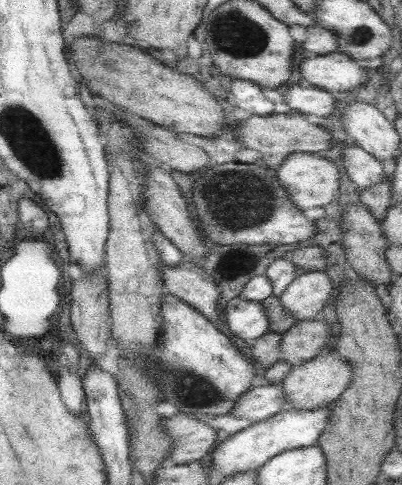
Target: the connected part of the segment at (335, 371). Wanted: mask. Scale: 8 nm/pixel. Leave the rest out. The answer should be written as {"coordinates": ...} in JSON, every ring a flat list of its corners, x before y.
{"coordinates":[[326,348,322,353,298,366,290,367,286,362,278,361,260,372,259,381,274,386,280,385,284,399,286,399,286,408,291,410,318,410,332,404,342,393,342,390,350,385,351,373,350,365]]}

